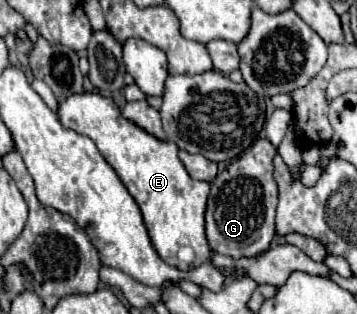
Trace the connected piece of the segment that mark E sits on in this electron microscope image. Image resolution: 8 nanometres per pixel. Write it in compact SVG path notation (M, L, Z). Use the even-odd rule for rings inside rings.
M96 91L68 95L64 101L58 101L58 119L64 129L86 135L96 143L98 151L138 203L152 245L168 265L188 269L210 259L212 249L208 247L204 235L204 211L210 183L192 179L186 173L182 161L178 159L176 143L160 141L136 123L124 119L114 99ZM184 245L186 253L178 253Z

